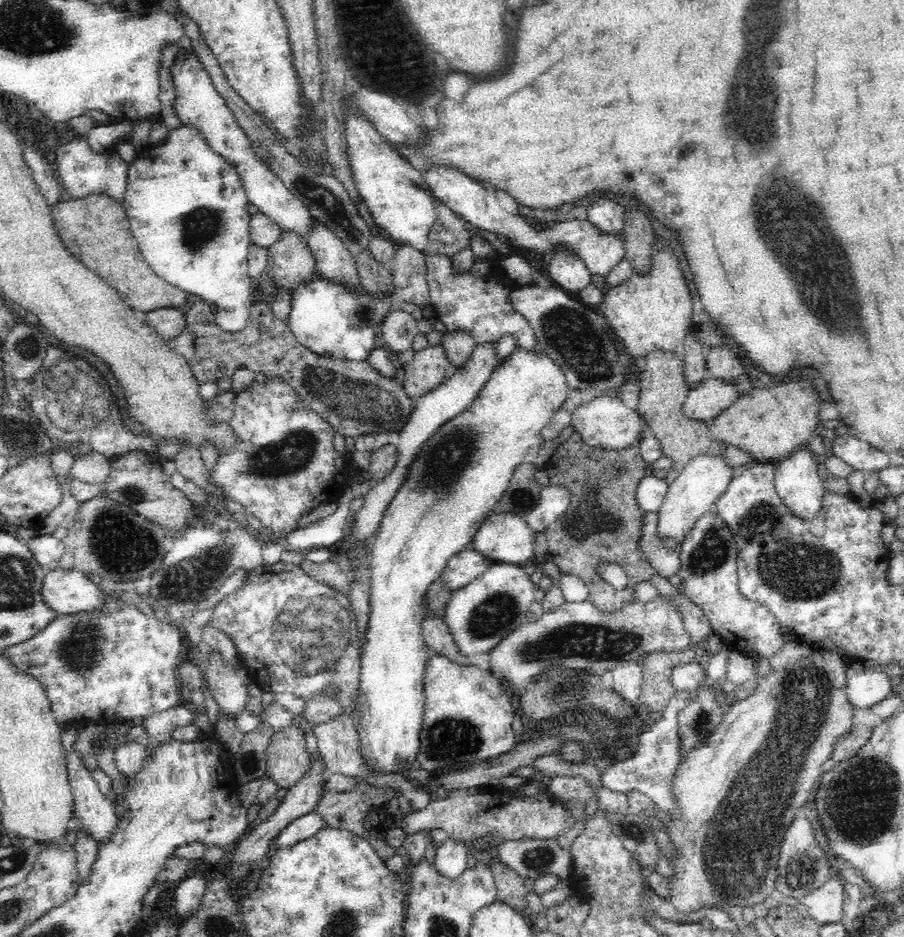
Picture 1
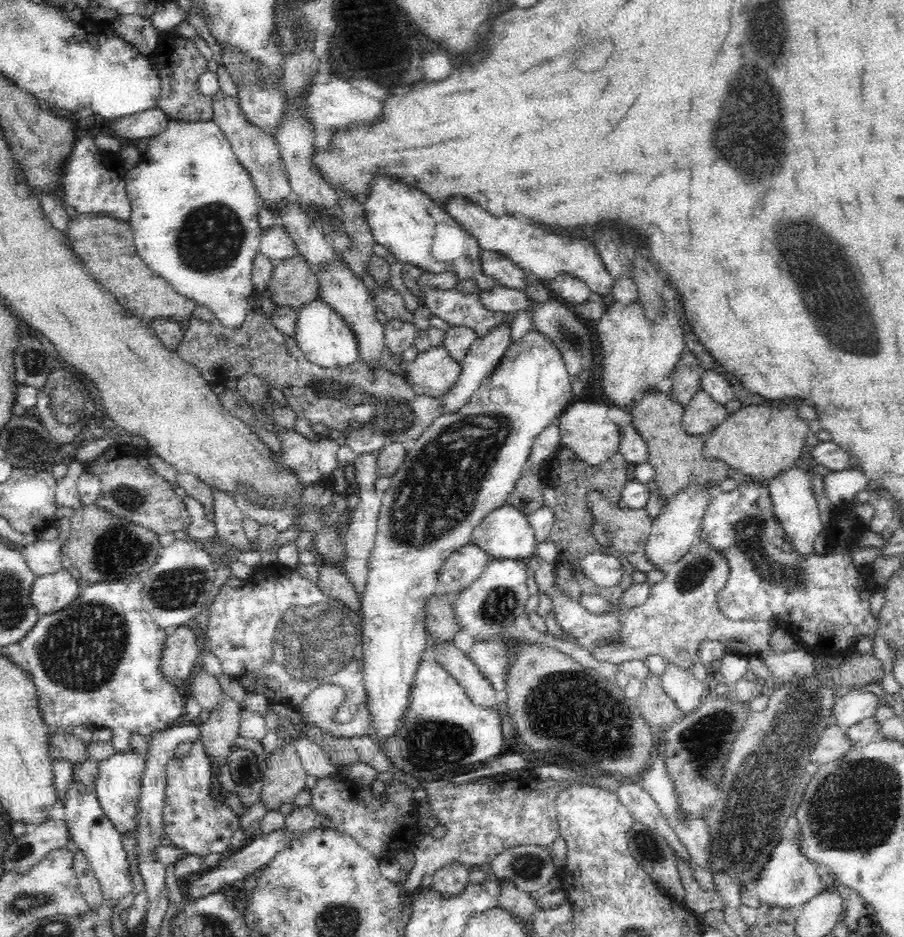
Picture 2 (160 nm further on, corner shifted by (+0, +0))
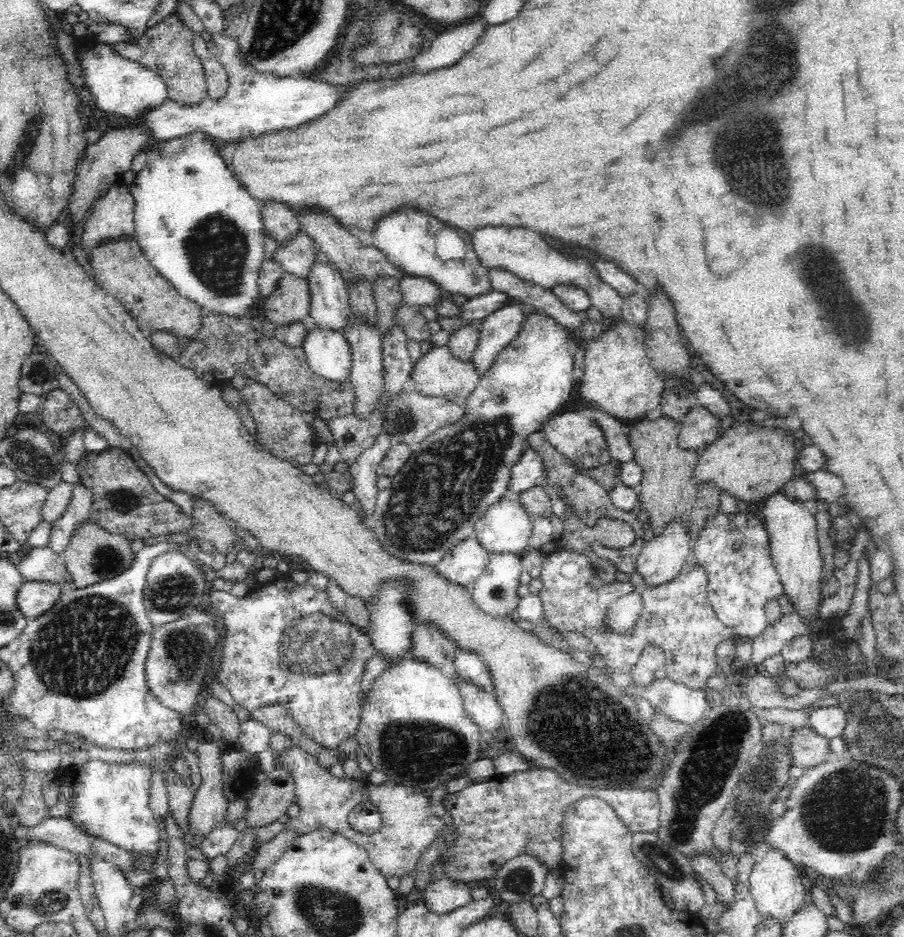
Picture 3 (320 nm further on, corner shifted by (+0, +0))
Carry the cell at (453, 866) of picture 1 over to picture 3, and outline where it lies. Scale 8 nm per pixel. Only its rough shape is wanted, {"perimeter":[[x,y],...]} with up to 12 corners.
{"perimeter":[[449,877],[426,886],[432,911],[450,912],[471,899],[472,885]]}

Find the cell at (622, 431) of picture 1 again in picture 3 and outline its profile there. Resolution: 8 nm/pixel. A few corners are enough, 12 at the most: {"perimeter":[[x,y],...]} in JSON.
{"perimeter":[[582,410],[547,420],[548,442],[578,467],[612,460],[602,427]]}

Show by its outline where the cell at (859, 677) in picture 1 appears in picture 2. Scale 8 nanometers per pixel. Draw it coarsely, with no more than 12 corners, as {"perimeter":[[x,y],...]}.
{"perimeter":[[850,689],[834,704],[836,724],[870,721],[882,698]]}

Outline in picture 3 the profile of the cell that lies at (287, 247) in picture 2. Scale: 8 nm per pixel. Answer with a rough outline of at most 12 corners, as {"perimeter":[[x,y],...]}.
{"perimeter":[[294,234],[277,243],[274,261],[285,272],[308,278],[315,239]]}

